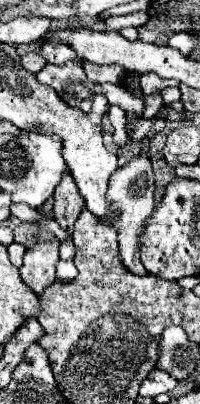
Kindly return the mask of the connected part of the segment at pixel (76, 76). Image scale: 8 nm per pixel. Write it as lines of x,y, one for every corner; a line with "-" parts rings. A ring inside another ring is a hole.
46,65
42,71
38,71
38,81
44,85
50,85
58,91
58,95
62,97
62,101
66,101
68,105
78,107
84,113
90,113
92,109
92,97
94,97
94,83
86,77
84,69
80,65
-
76,81
80,81
80,85
90,87
90,97
88,99
78,99
76,97

